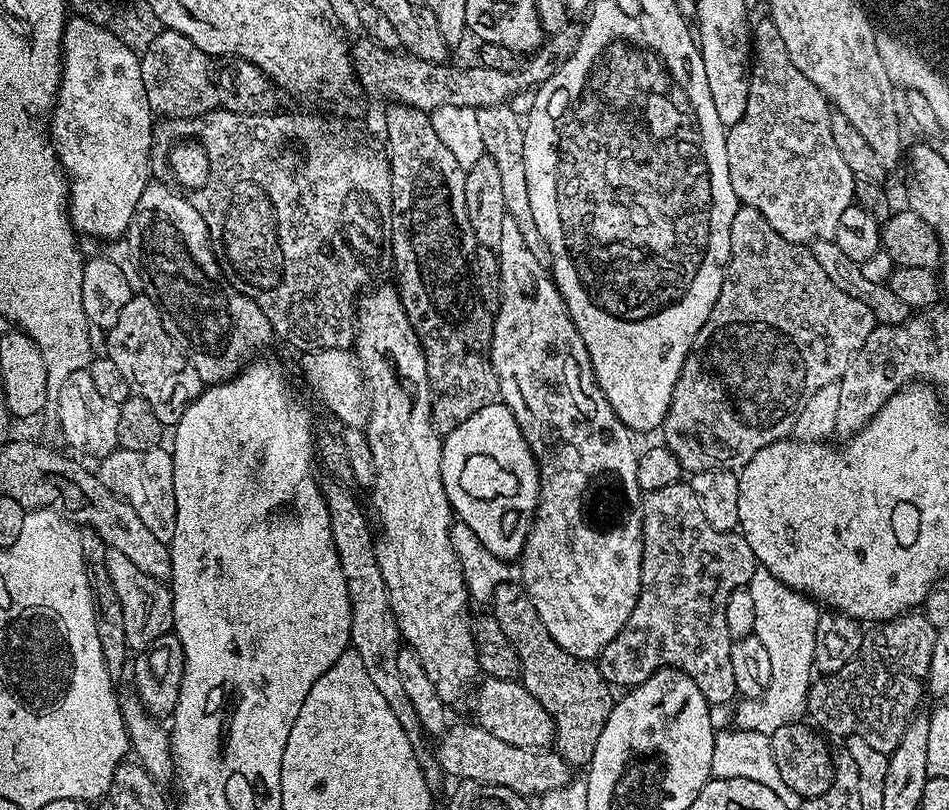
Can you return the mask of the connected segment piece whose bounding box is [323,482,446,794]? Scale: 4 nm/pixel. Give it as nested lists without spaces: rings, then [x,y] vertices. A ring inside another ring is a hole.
[[[340,482],[335,486],[337,488],[325,487],[323,493],[330,514],[330,534],[334,538],[334,550],[338,554],[338,562],[342,566],[342,574],[346,578],[346,590],[350,598],[350,610],[352,611],[350,648],[351,651],[358,654],[358,658],[362,658],[362,666],[366,666],[366,675],[370,678],[370,682],[374,682],[378,694],[382,694],[382,698],[386,698],[386,706],[390,706],[390,710],[394,710],[394,718],[398,718],[402,730],[406,730],[406,738],[410,738],[410,746],[414,750],[414,758],[418,758],[418,766],[426,778],[426,786],[433,794],[436,794],[439,793],[440,783],[445,783],[446,777],[444,771],[440,769],[440,763],[436,761],[435,751],[430,747],[430,744],[428,748],[427,742],[429,743],[429,741],[427,739],[420,740],[422,729],[418,722],[418,713],[414,711],[414,706],[410,706],[410,698],[406,698],[406,690],[402,686],[401,680],[398,679],[398,654],[402,647],[402,637],[400,627],[396,625],[396,615],[388,606],[388,591],[386,590],[386,582],[382,582],[382,570],[378,566],[374,532],[373,529],[372,532],[368,529],[368,520],[364,517],[364,512],[360,509],[355,494],[348,489],[349,485]]]

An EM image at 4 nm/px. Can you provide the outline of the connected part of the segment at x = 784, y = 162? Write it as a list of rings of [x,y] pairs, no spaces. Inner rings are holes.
[[[763,18],[754,24],[754,35],[750,40],[750,48],[754,55],[750,60],[750,75],[748,77],[748,97],[746,98],[746,114],[738,118],[736,124],[731,125],[726,132],[726,162],[730,166],[730,182],[736,191],[736,199],[741,205],[756,208],[770,222],[770,226],[782,238],[786,238],[795,244],[811,245],[814,240],[835,240],[836,231],[838,230],[838,218],[842,218],[842,210],[853,207],[854,197],[856,195],[857,178],[852,175],[849,166],[846,166],[845,159],[842,158],[841,151],[834,144],[834,137],[831,133],[831,116],[828,99],[821,94],[816,86],[794,66],[790,54],[787,53],[786,43],[782,40],[778,30],[768,18]]]

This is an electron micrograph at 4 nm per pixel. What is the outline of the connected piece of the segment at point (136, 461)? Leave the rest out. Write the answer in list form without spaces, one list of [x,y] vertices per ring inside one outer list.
[[[157,446],[150,450],[126,450],[117,447],[109,456],[101,457],[96,468],[99,480],[111,493],[134,506],[134,514],[142,518],[146,530],[158,538],[158,542],[171,545],[174,538],[176,503],[174,502],[174,462],[167,447]]]

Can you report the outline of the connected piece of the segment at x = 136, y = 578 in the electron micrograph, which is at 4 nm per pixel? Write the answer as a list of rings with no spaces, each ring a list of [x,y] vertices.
[[[109,550],[106,554],[106,570],[110,570],[110,582],[118,593],[118,602],[122,602],[122,618],[126,622],[126,642],[133,653],[139,654],[158,638],[173,631],[172,590],[167,583],[150,578],[143,570],[138,570],[126,554]]]

